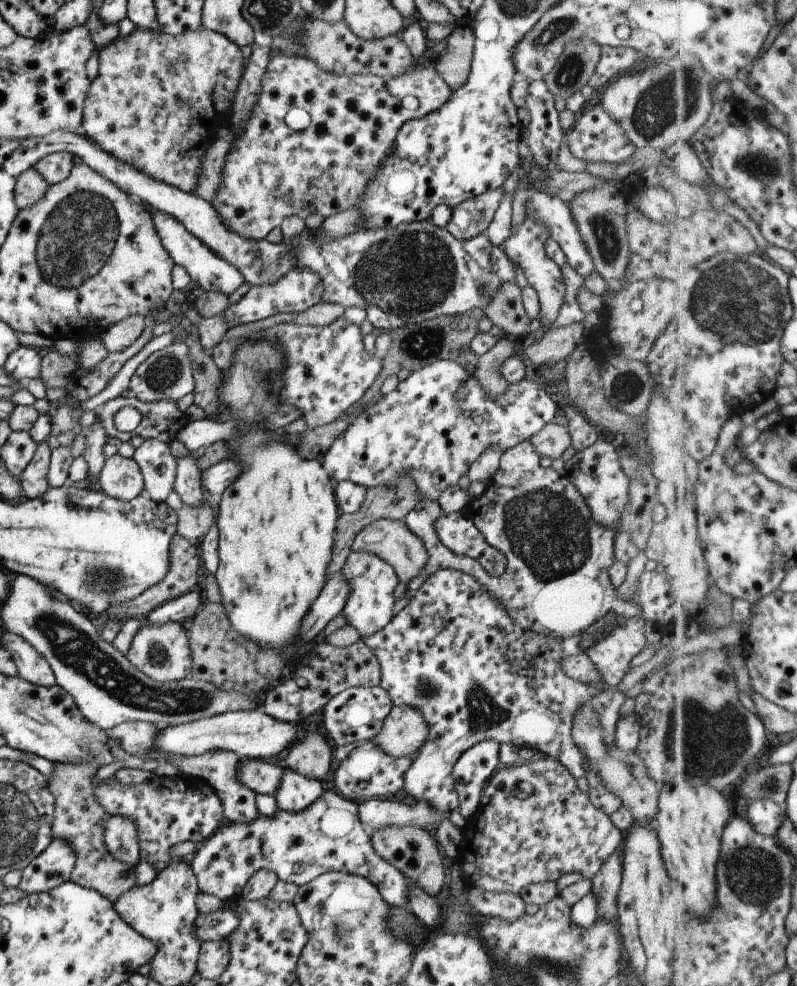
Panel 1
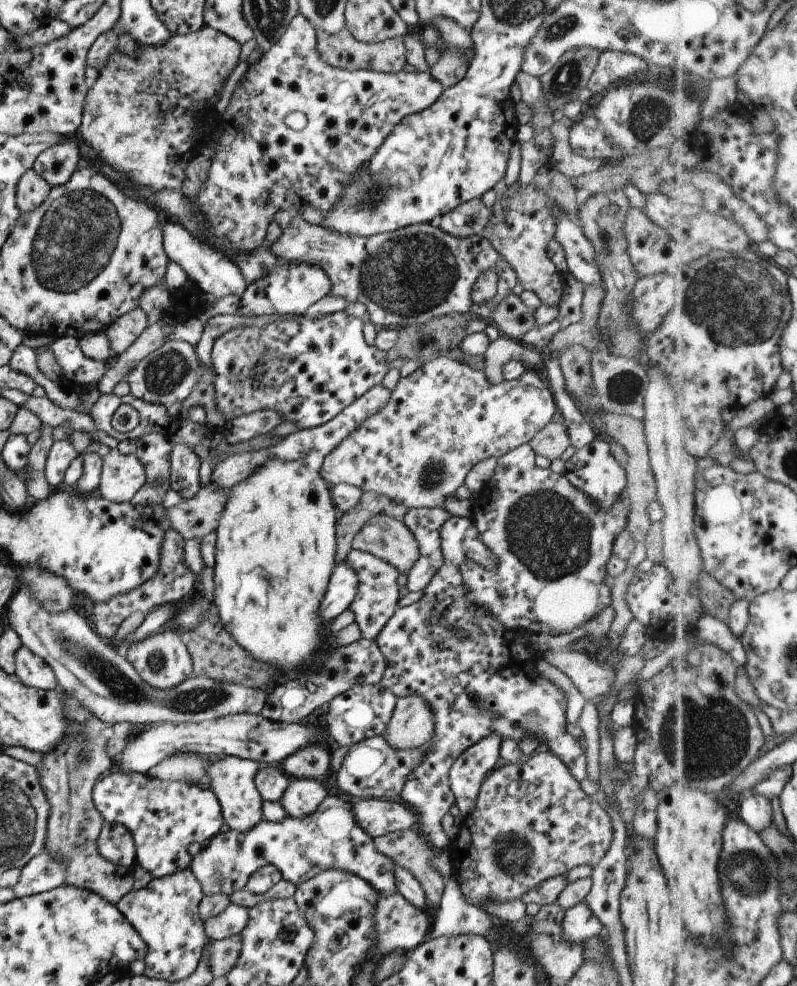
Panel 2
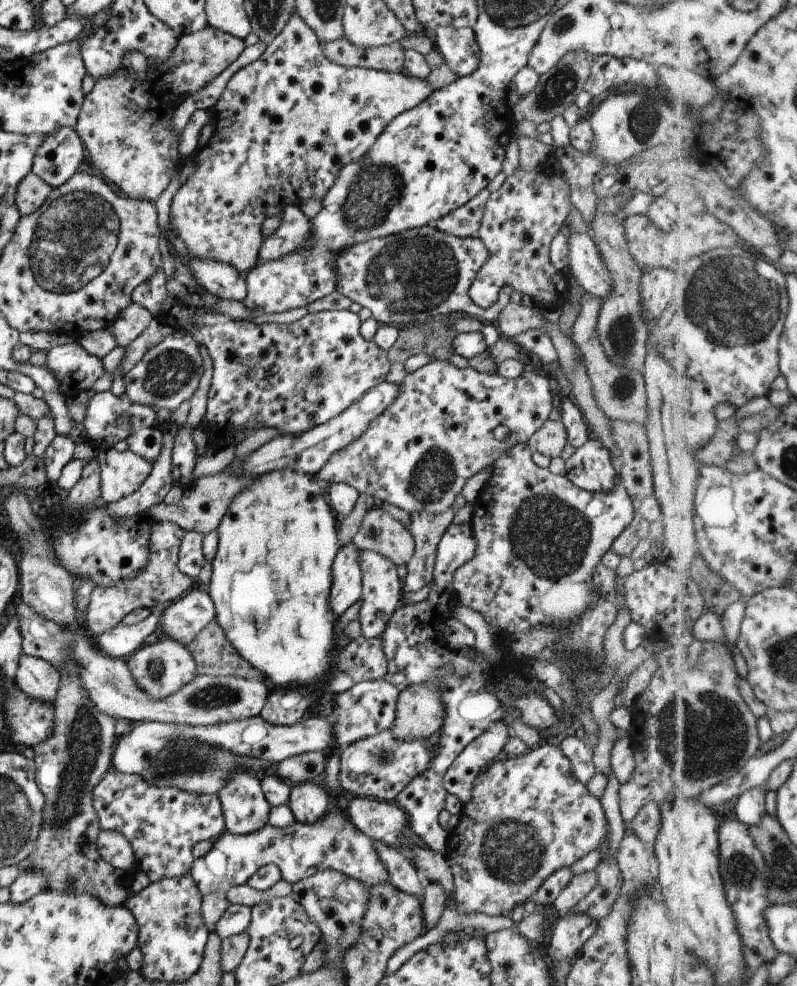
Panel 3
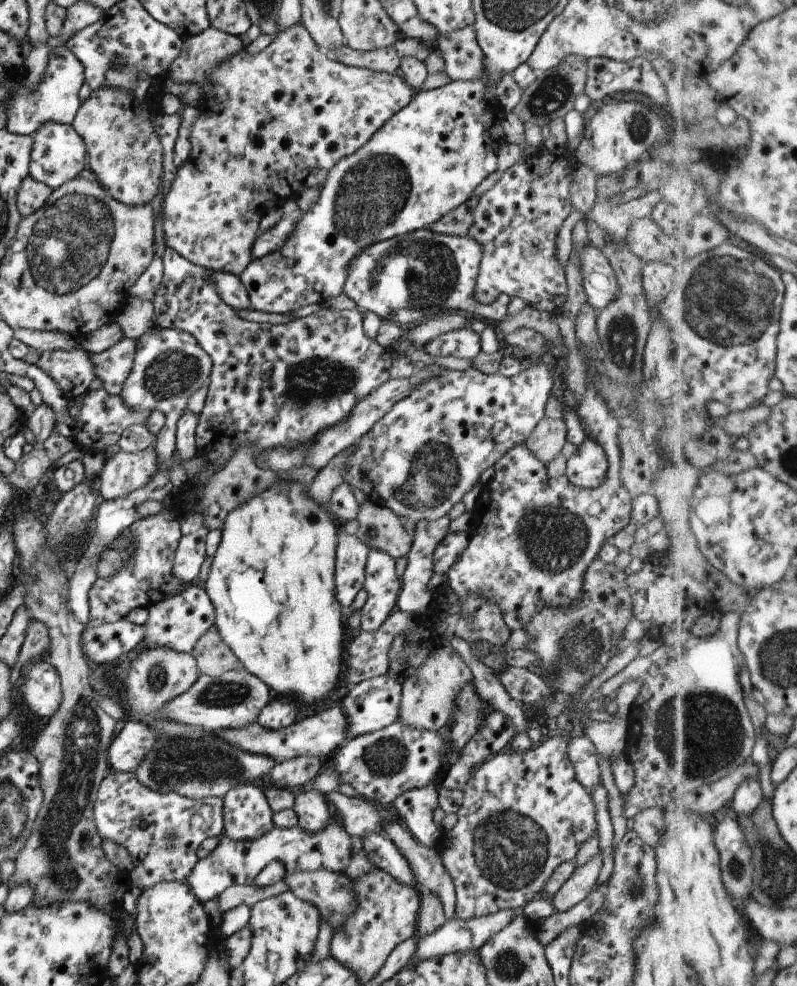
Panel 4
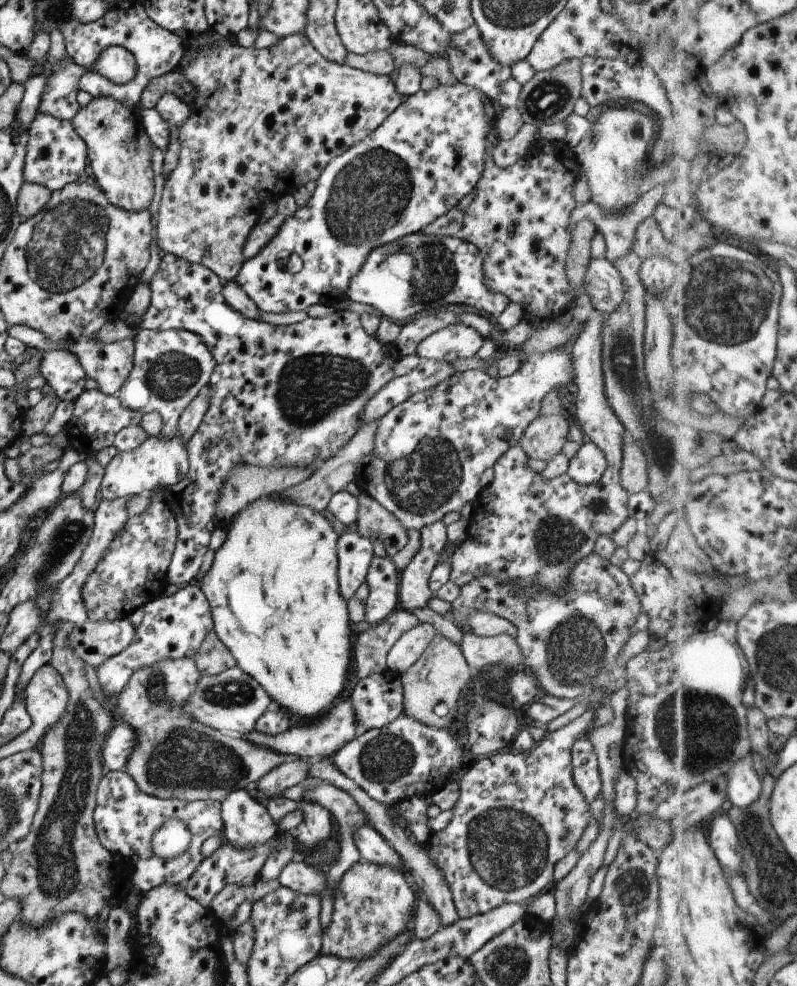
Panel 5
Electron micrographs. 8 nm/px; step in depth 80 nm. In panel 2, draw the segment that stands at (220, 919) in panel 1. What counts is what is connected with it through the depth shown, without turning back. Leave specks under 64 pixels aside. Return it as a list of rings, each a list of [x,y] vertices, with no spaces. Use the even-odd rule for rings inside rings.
[[[229,903],[217,916],[202,920],[204,935],[209,941],[238,935],[247,922],[247,908]]]

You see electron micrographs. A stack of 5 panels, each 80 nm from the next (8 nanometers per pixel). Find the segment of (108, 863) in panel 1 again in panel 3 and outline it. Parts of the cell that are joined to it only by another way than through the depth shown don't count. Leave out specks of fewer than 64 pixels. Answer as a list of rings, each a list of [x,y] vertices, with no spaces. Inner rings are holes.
[[[67,662],[59,675],[59,689],[53,706],[51,734],[47,740],[33,746],[35,766],[34,780],[37,789],[43,794],[44,804],[41,810],[42,822],[39,824],[37,838],[33,842],[31,854],[22,861],[20,869],[35,870],[43,874],[45,888],[43,891],[61,892],[61,894],[89,894],[97,898],[103,906],[120,906],[129,892],[130,873],[115,869],[101,858],[96,851],[96,836],[100,832],[97,816],[92,806],[93,788],[101,781],[103,775],[111,768],[111,752],[117,738],[114,727],[115,718],[99,713],[87,697],[87,692],[79,684],[79,668],[73,662]]]

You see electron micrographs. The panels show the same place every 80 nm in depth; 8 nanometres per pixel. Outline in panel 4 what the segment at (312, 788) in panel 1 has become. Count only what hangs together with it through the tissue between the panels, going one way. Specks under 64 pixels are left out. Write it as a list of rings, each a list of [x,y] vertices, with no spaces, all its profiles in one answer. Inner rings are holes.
[[[309,790],[309,792],[299,792],[294,796],[293,812],[297,814],[298,827],[309,832],[319,832],[323,826],[329,824],[329,808],[323,794]]]

